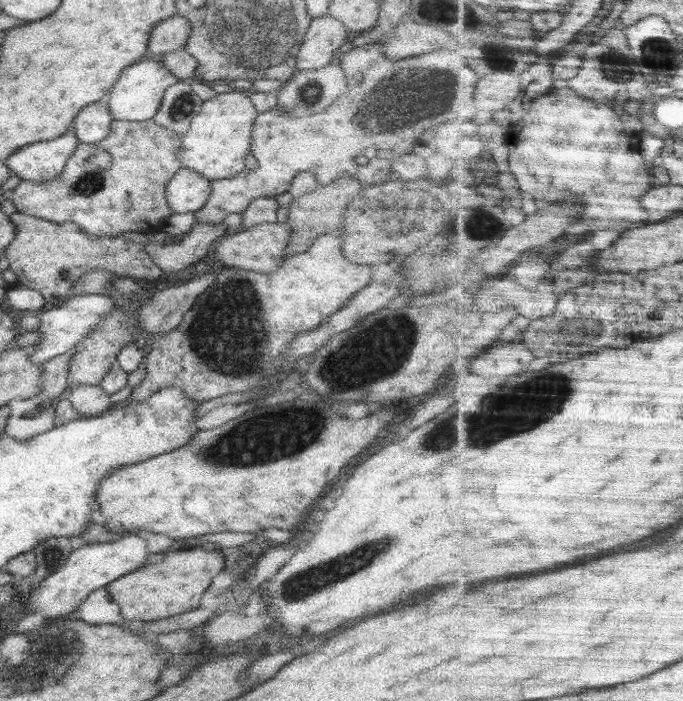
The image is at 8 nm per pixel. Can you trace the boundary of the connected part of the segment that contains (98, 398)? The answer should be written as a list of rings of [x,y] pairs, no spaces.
[[[85,384],[79,385],[78,388],[68,388],[65,397],[83,418],[97,417],[113,405],[110,395],[99,385]]]

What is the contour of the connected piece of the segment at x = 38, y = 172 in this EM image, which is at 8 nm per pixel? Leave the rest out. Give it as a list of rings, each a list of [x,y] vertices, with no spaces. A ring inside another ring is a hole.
[[[72,129],[54,140],[22,146],[6,160],[5,166],[20,181],[46,183],[59,176],[79,145]]]

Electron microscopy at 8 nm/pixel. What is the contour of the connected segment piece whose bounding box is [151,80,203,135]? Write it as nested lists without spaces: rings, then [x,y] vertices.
[[[177,80],[164,91],[160,108],[151,119],[156,124],[183,135],[202,105],[203,100],[192,91],[191,82]]]

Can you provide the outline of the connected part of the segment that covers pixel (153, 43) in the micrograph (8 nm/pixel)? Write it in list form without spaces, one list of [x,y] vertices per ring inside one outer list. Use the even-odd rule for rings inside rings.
[[[177,12],[169,19],[154,24],[148,39],[149,55],[159,57],[164,53],[186,48],[189,28],[186,18]]]

